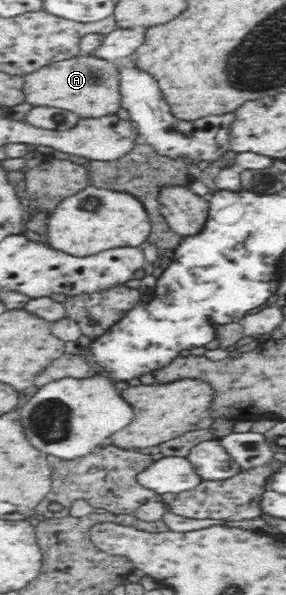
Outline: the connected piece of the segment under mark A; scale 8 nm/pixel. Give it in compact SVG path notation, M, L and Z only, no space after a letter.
M90 56L76 57L51 63L25 75L25 101L74 112L80 118L101 118L116 115L121 108L120 78L116 63Z

